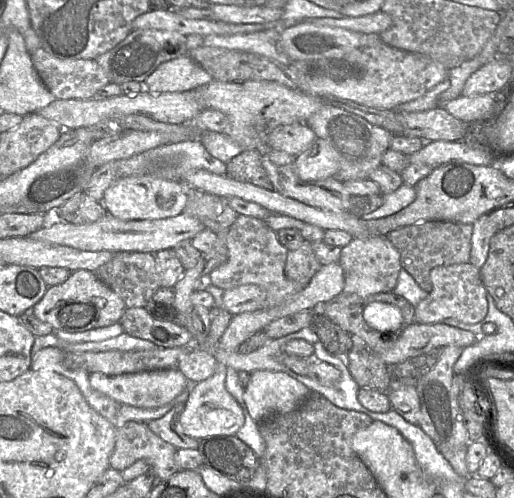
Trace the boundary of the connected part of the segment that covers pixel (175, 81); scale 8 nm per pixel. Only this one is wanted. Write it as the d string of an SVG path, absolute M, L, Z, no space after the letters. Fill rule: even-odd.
M187 53L161 63L140 84L142 90L158 94L195 90L212 80L212 76Z

